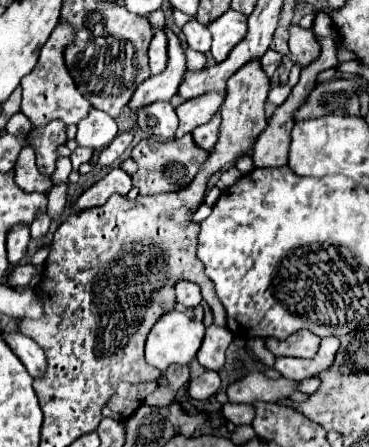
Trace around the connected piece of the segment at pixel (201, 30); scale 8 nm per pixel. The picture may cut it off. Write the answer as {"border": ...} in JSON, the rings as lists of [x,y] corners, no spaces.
{"border":[[[190,18],[190,20],[184,24],[182,32],[186,34],[188,46],[190,46],[192,50],[198,50],[198,52],[204,52],[204,54],[210,50],[210,42],[212,42],[210,32],[208,32],[208,28],[206,28],[204,24],[198,24],[196,18]]]}

